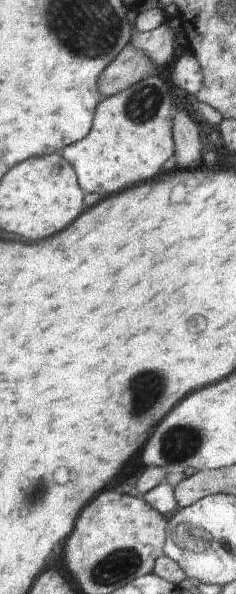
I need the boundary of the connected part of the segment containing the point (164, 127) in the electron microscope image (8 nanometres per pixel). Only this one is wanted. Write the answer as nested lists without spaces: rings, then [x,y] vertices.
[[[153,72],[139,83],[108,98],[103,98],[97,104],[91,131],[81,141],[76,141],[61,151],[61,155],[75,170],[78,184],[86,194],[97,193],[103,197],[110,196],[131,186],[153,180],[155,175],[160,177],[161,167],[172,156],[175,147],[172,117],[176,103],[171,105],[171,91],[175,93],[175,99],[179,99],[179,94],[170,83],[163,81]]]

